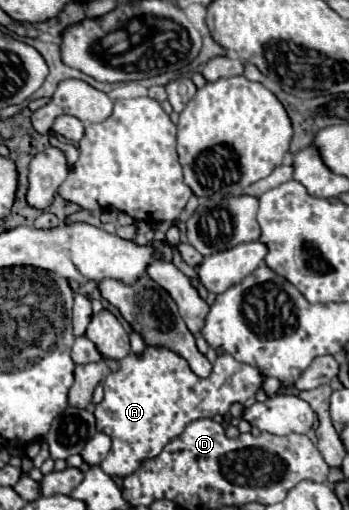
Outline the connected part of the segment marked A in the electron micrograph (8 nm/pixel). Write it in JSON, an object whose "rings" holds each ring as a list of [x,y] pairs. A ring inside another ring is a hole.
{"rings":[[[146,345],[142,353],[130,351],[124,359],[118,361],[118,369],[110,371],[108,377],[104,379],[104,399],[94,409],[98,431],[104,431],[112,439],[112,449],[106,455],[106,459],[100,463],[100,469],[108,475],[118,475],[118,477],[126,477],[134,473],[146,459],[156,457],[170,439],[178,437],[178,433],[182,433],[188,423],[202,417],[226,415],[232,403],[244,403],[246,399],[254,397],[256,391],[262,389],[264,379],[266,375],[262,373],[262,369],[240,363],[228,353],[218,353],[210,377],[202,379],[196,373],[192,373],[186,359],[182,359],[178,353],[166,347]]]}

